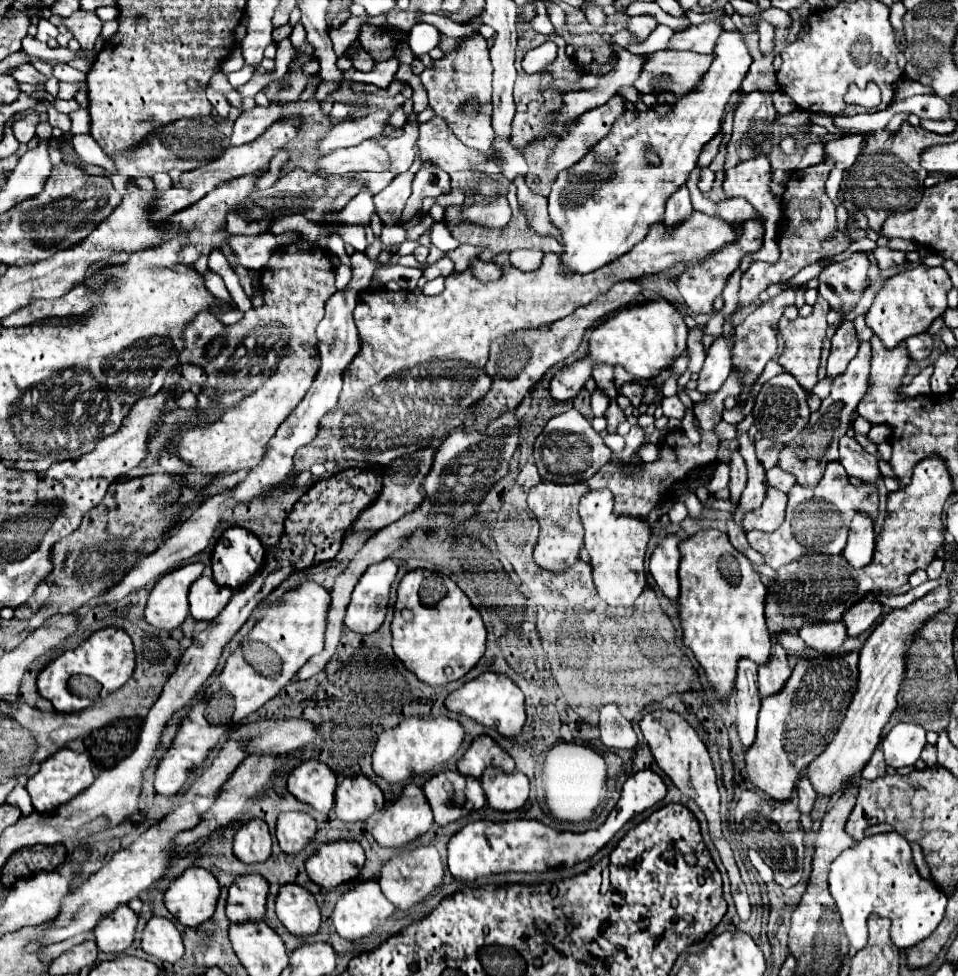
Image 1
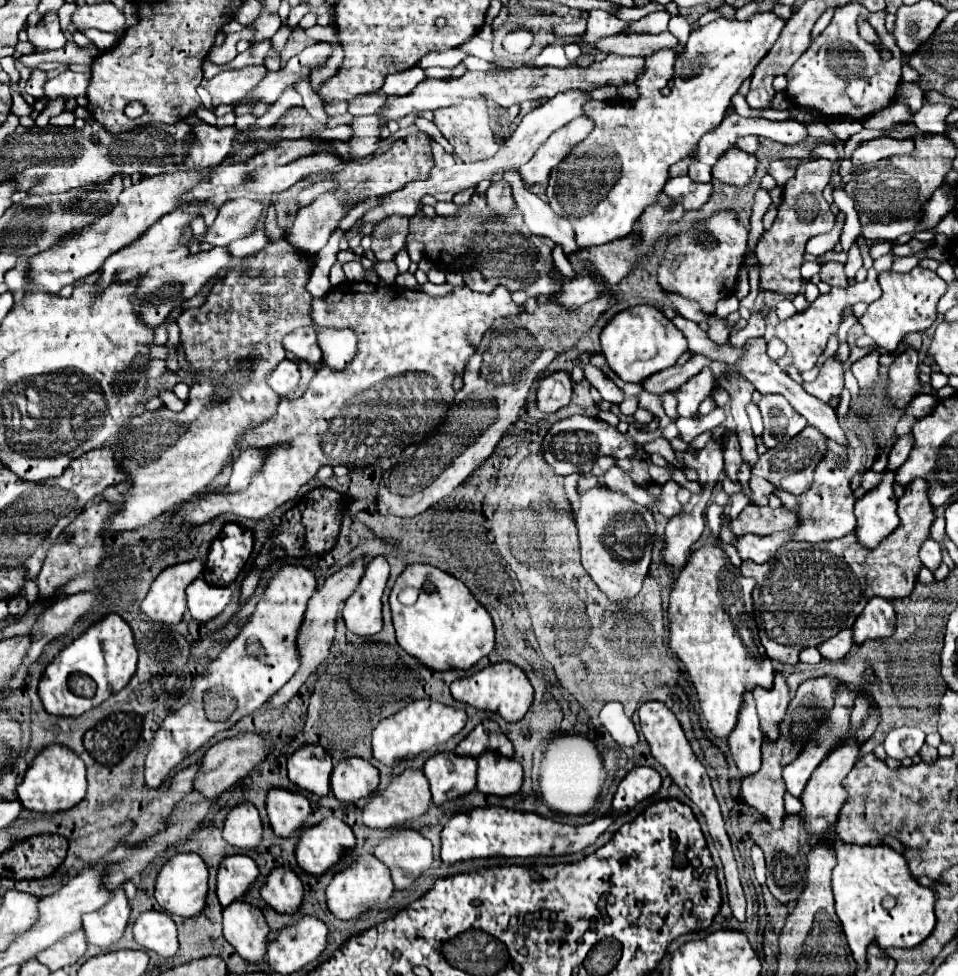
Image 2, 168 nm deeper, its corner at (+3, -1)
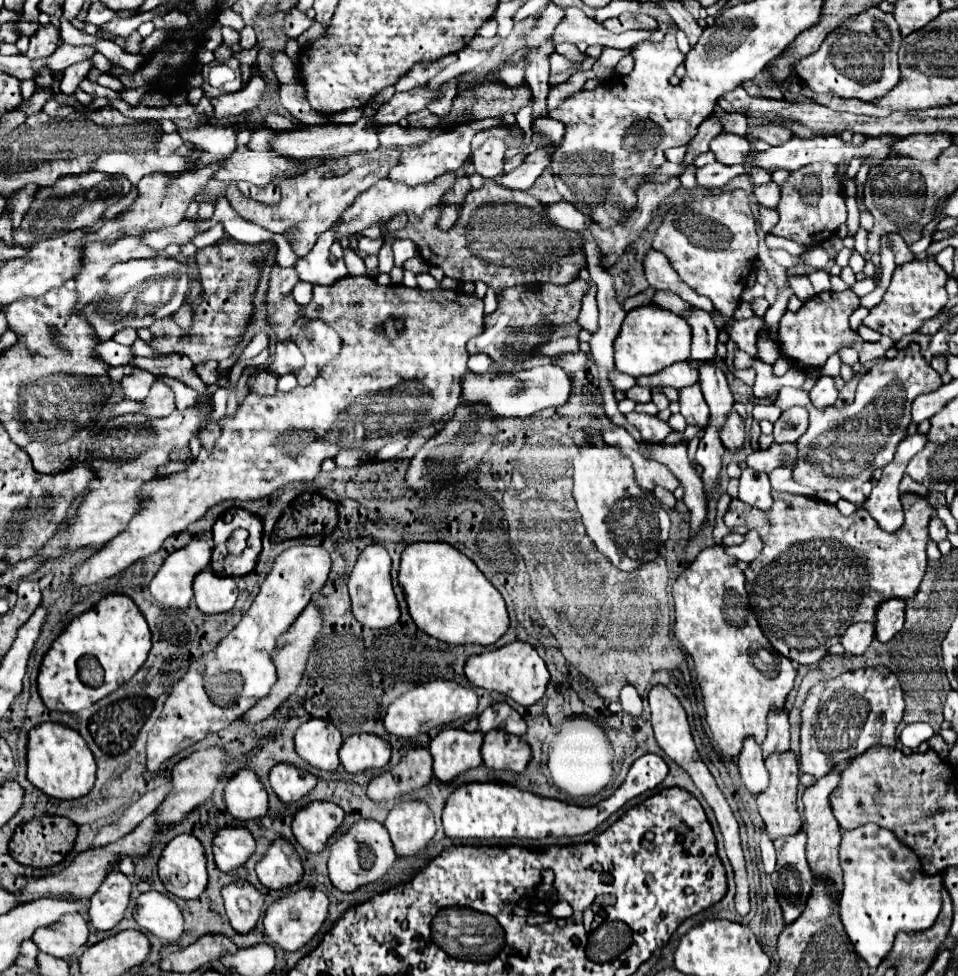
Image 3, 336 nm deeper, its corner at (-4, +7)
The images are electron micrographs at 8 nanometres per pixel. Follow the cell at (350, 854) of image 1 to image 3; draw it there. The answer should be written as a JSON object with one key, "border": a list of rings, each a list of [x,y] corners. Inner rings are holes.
{"border":[[[309,802],[293,816],[293,834],[307,852],[321,852],[343,816],[343,810],[333,802]]]}

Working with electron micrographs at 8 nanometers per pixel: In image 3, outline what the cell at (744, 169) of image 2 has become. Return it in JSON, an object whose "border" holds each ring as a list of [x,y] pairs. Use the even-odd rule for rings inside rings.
{"border":[[[721,132],[719,136],[711,140],[711,150],[717,162],[731,166],[731,164],[741,164],[747,160],[747,156],[751,154],[751,144],[743,136]]]}

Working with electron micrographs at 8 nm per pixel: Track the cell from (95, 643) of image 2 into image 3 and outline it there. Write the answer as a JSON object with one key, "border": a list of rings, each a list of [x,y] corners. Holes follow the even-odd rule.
{"border":[[[107,594],[93,608],[75,616],[43,656],[37,676],[39,696],[49,710],[79,712],[89,708],[97,700],[117,690],[121,684],[129,682],[133,674],[143,666],[149,650],[151,630],[137,604],[125,594]],[[85,654],[99,656],[99,662],[105,668],[105,682],[99,688],[85,686],[77,676],[77,660]]]}

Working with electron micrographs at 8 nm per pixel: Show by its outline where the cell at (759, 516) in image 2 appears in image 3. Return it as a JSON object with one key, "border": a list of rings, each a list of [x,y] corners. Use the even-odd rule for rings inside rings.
{"border":[[[775,492],[773,506],[759,510],[733,500],[725,524],[745,534],[757,530],[763,540],[761,554],[745,570],[749,604],[759,626],[777,652],[799,664],[819,662],[855,622],[875,622],[875,610],[891,598],[911,598],[927,568],[927,524],[931,506],[927,498],[903,494],[905,524],[899,532],[875,532],[875,520],[865,510],[843,516],[835,504],[817,498]]]}

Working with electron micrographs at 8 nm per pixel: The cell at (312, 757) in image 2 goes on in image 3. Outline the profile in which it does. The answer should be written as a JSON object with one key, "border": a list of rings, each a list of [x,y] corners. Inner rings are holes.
{"border":[[[311,718],[301,724],[295,734],[297,754],[311,766],[321,770],[337,770],[339,766],[339,746],[343,738],[335,724],[325,718]]]}

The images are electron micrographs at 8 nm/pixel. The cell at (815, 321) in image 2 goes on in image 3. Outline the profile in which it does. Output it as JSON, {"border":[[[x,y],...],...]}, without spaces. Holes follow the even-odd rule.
{"border":[[[847,288],[845,292],[821,292],[809,298],[797,312],[785,312],[779,330],[777,340],[789,360],[793,360],[799,368],[821,368],[831,354],[841,350],[843,346],[849,346],[859,352],[859,360],[862,364],[868,361],[885,357],[885,353],[895,348],[894,342],[888,336],[882,336],[880,341],[866,342],[851,330],[849,316],[853,310],[859,308],[859,296]]]}

